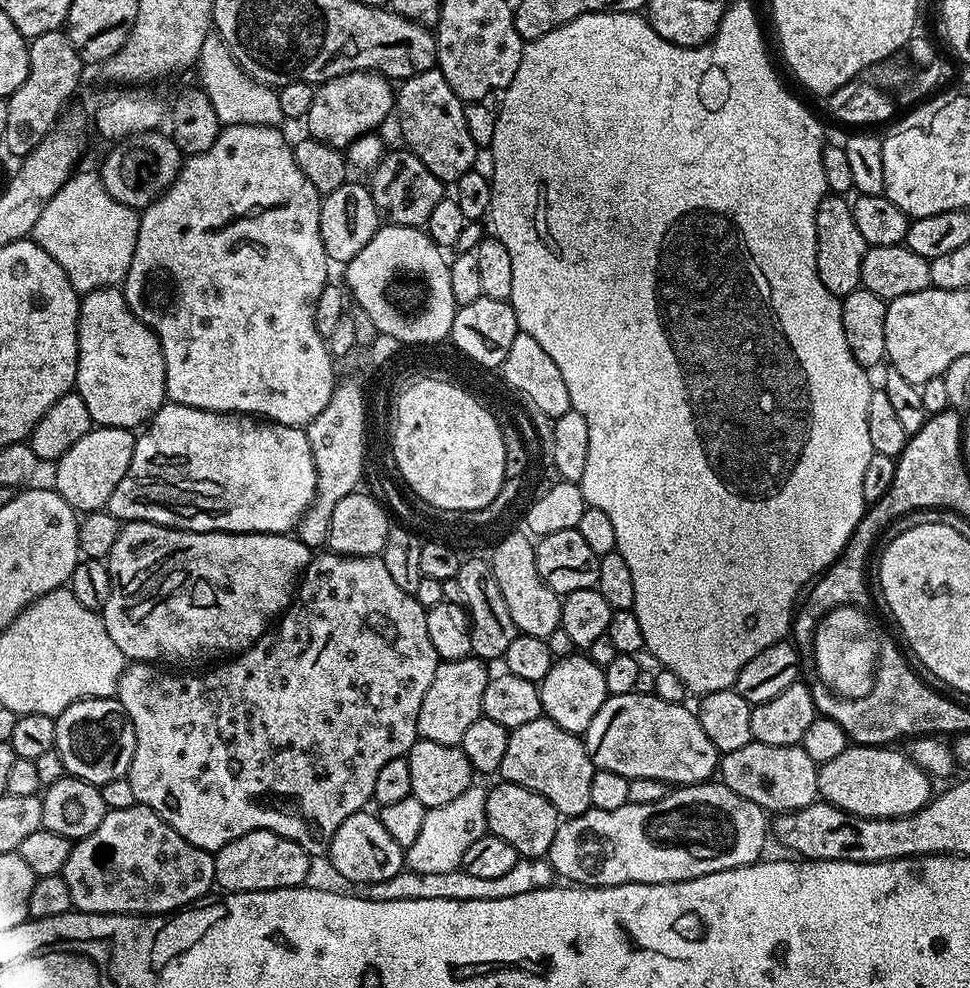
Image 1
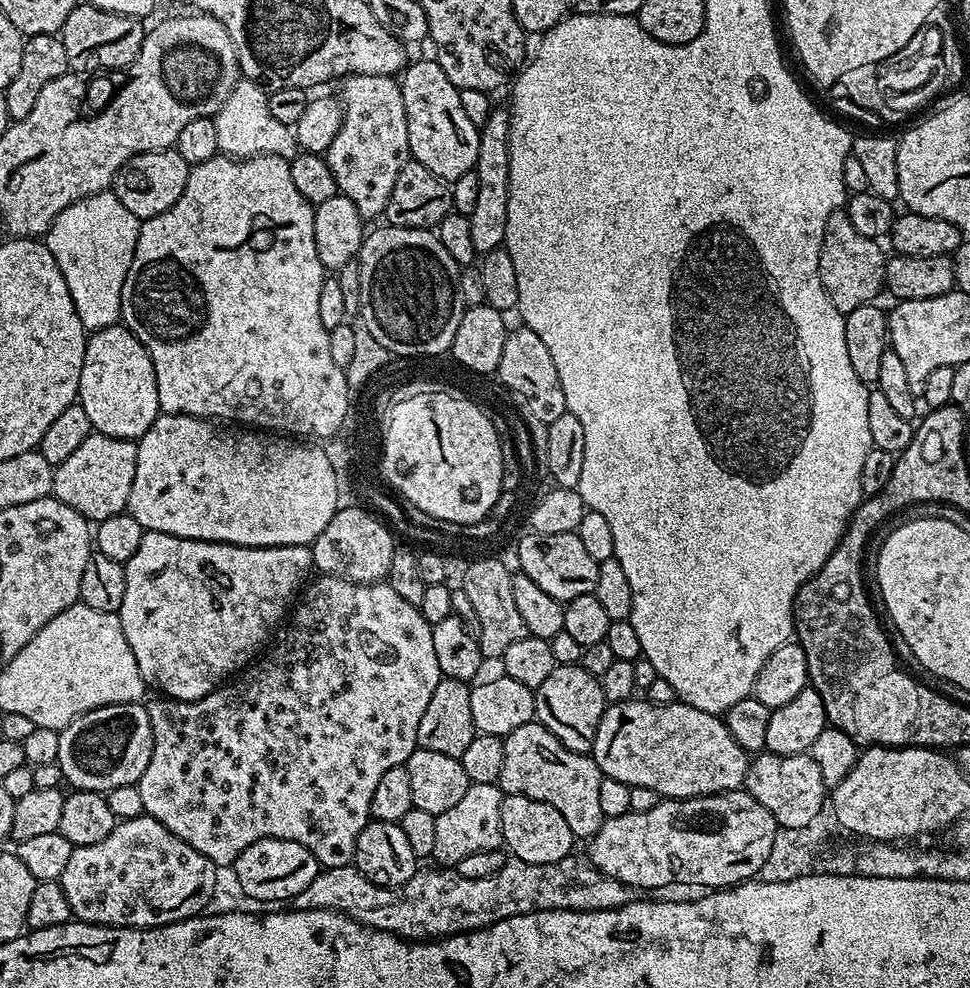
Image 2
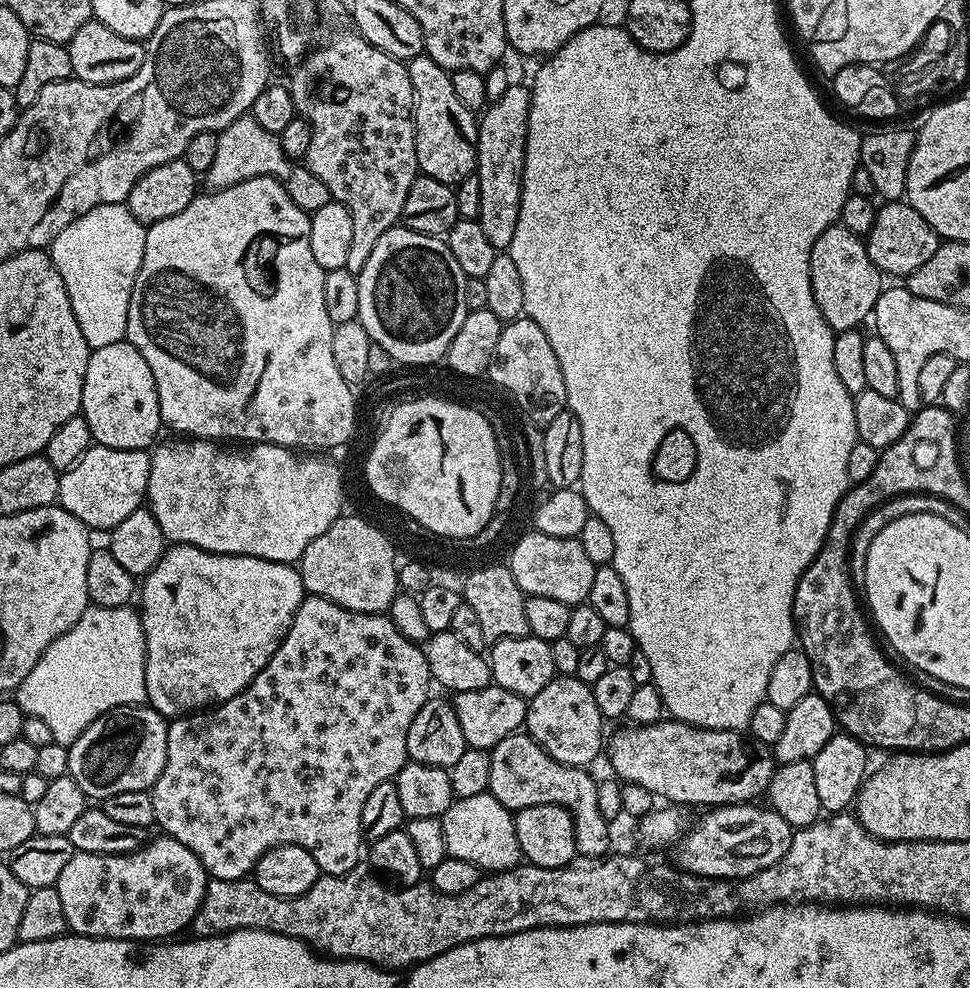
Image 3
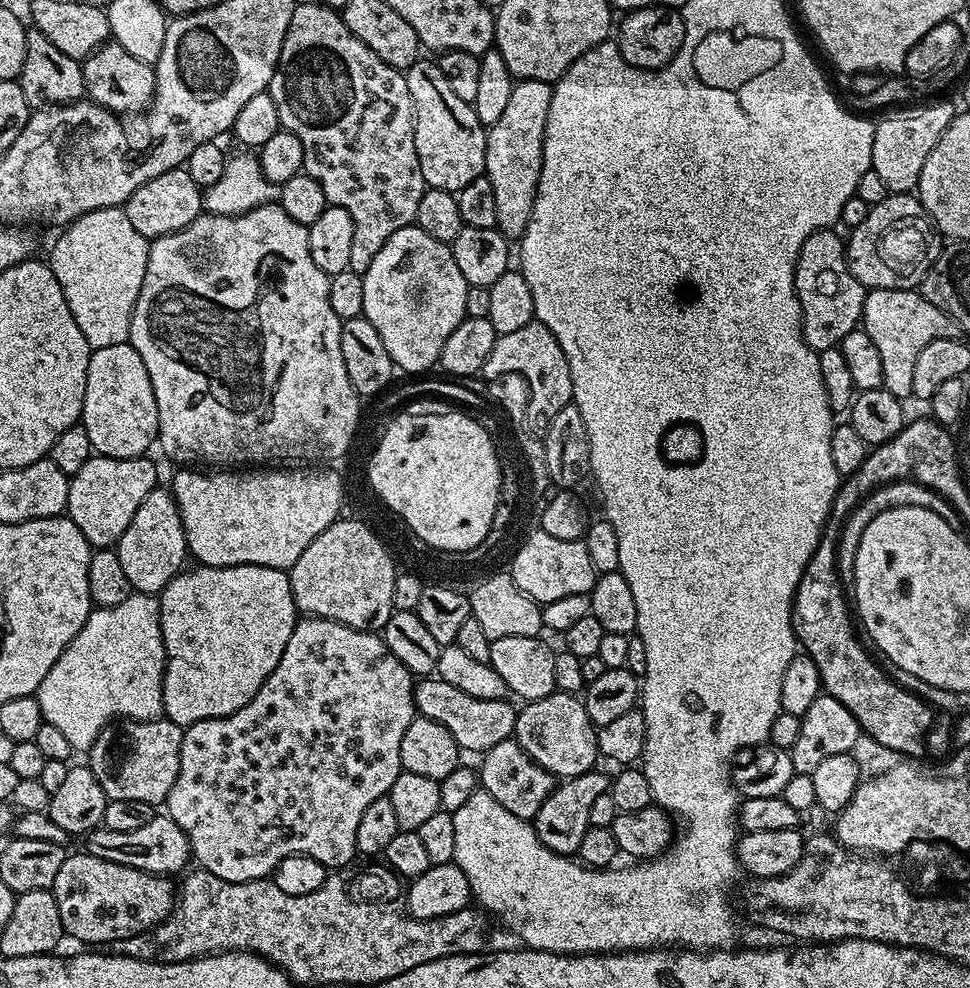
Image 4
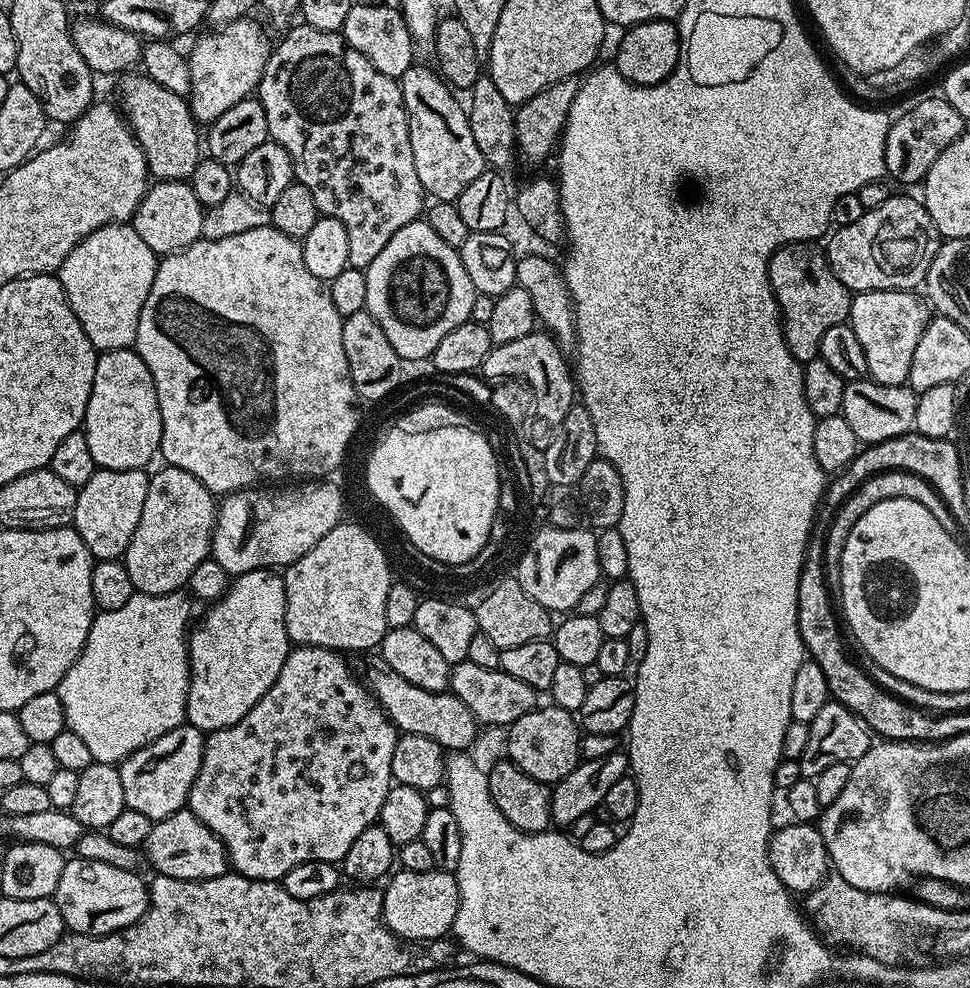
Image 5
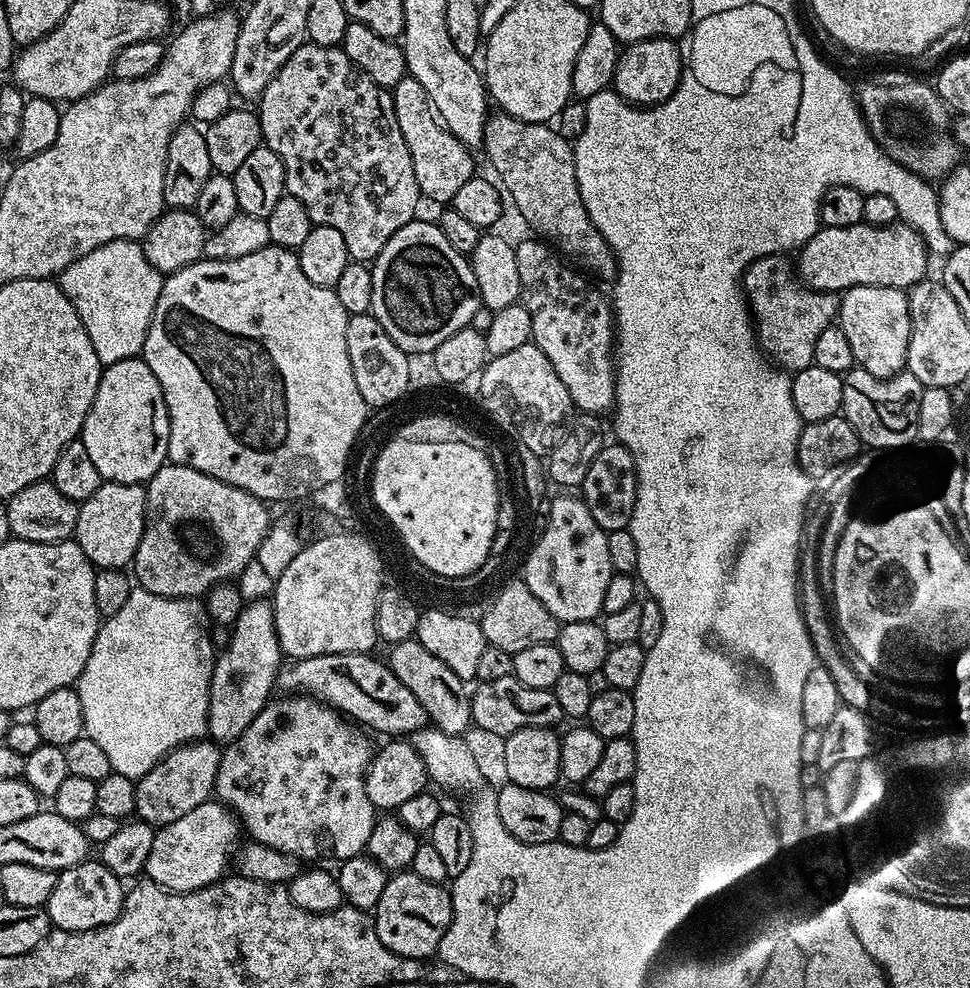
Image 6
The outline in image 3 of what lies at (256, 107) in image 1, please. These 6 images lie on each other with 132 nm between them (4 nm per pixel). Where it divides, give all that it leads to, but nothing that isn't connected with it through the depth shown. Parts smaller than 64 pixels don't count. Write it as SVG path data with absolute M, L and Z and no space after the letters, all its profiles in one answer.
M245 114L218 133L218 150L214 163L206 173L206 180L212 183L209 185L213 189L229 188L259 176L273 176L276 180L285 181L293 167L293 161L282 150L279 135L270 130L262 130L253 116Z

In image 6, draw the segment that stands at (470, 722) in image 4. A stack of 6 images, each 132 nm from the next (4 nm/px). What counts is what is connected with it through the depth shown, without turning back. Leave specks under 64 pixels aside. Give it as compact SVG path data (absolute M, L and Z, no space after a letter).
M355 652L292 660L281 667L276 676L275 687L284 694L313 696L315 700L329 704L349 721L357 725L365 724L360 726L381 732L384 738L404 738L417 728L429 727L428 712L422 702L418 702L418 698L410 694L407 686L398 682L383 659L375 660L374 657L375 655L367 652Z

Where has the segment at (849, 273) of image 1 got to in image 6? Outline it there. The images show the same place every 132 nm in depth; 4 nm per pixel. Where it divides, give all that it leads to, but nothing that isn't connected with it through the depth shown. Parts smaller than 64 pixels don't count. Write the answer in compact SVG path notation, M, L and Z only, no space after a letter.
M784 254L763 256L747 268L742 277L744 299L747 300L750 315L756 329L756 339L765 356L771 358L783 371L789 374L800 372L812 365L814 345L818 342L822 330L833 327L840 311L840 296L834 292L819 292L809 288L798 279L794 264Z

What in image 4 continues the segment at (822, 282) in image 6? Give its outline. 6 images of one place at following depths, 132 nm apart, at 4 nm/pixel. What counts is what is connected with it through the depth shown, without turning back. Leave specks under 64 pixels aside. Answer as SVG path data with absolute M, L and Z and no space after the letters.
M893 192L882 202L871 205L863 220L856 228L851 229L846 236L844 256L848 259L848 269L854 278L866 290L881 288L882 290L898 290L899 288L915 289L923 280L930 266L936 261L942 247L928 212L924 209L919 195L906 192Z

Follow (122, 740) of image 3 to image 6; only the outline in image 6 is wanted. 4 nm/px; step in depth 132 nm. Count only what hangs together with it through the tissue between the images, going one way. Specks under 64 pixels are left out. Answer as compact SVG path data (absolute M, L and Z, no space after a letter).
M208 738L175 748L169 756L157 762L140 780L135 781L135 815L153 826L163 826L170 822L178 822L178 818L182 818L182 814L190 814L194 806L202 806L202 802L206 802L215 793L220 753L221 749Z

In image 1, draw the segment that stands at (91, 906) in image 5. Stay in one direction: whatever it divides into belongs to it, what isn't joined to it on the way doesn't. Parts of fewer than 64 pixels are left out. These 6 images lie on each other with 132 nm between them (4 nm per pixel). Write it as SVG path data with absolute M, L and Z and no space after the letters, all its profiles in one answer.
M145 804L126 806L126 810L109 808L98 830L75 841L70 858L66 858L64 881L70 886L72 907L77 912L97 912L111 916L158 916L179 912L203 901L216 884L213 853L194 846Z

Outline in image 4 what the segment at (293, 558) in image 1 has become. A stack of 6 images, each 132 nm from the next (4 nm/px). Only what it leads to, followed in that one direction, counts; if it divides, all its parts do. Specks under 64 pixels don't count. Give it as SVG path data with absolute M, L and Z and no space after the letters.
M239 564L229 568L192 566L181 571L158 594L162 642L166 650L162 682L163 715L181 726L222 718L242 710L254 694L270 678L298 619L292 587L283 568Z

